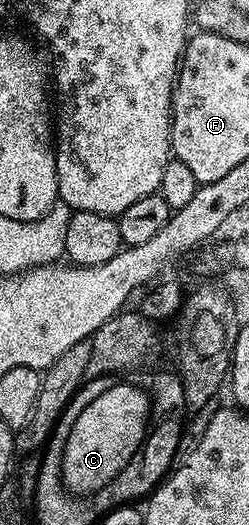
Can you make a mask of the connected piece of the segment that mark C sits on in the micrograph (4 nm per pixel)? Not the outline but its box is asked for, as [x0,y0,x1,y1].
[62,383,151,495]

